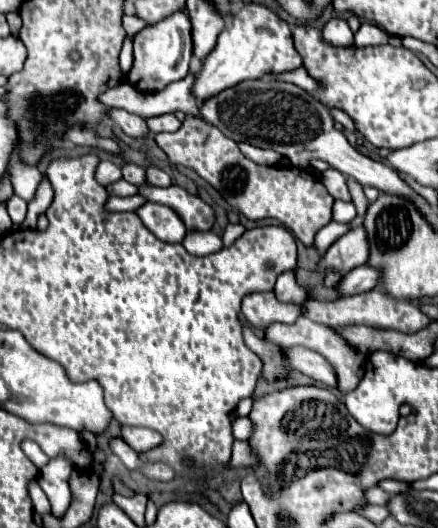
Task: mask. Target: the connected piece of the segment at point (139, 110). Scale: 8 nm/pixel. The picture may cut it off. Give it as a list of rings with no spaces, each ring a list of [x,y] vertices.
[[[188,73],[188,77],[172,85],[166,85],[166,89],[152,95],[148,93],[144,95],[132,89],[128,81],[122,81],[120,85],[98,95],[98,101],[104,103],[106,107],[122,107],[140,117],[152,117],[152,115],[174,113],[174,111],[198,115],[198,101],[192,95],[192,87],[194,87],[194,73]]]

